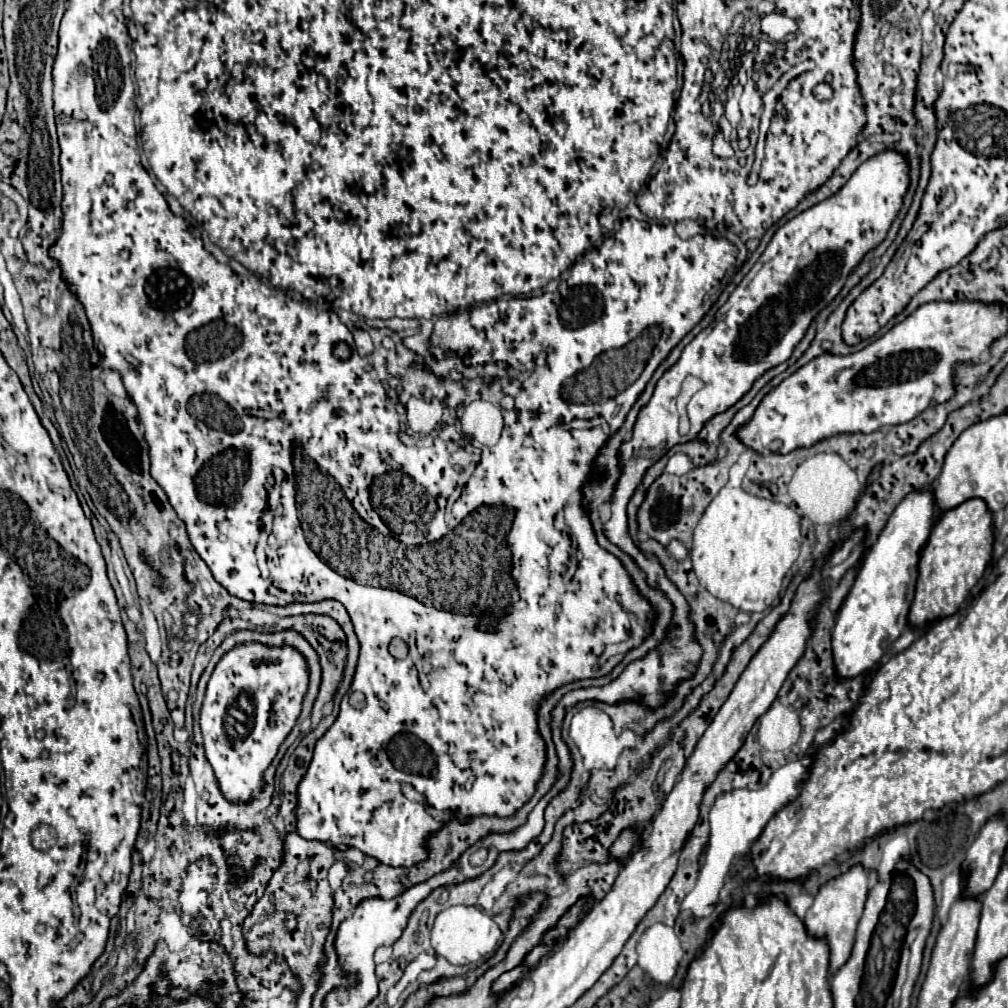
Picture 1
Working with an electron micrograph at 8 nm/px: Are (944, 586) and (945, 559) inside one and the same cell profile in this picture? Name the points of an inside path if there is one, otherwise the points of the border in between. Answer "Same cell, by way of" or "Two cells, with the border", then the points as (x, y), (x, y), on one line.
Same cell, by way of (942, 570)

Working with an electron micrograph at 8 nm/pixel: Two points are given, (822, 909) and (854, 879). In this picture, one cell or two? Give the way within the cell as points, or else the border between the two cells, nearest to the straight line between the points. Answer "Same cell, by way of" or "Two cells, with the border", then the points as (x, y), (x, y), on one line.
Same cell, by way of (837, 894)

